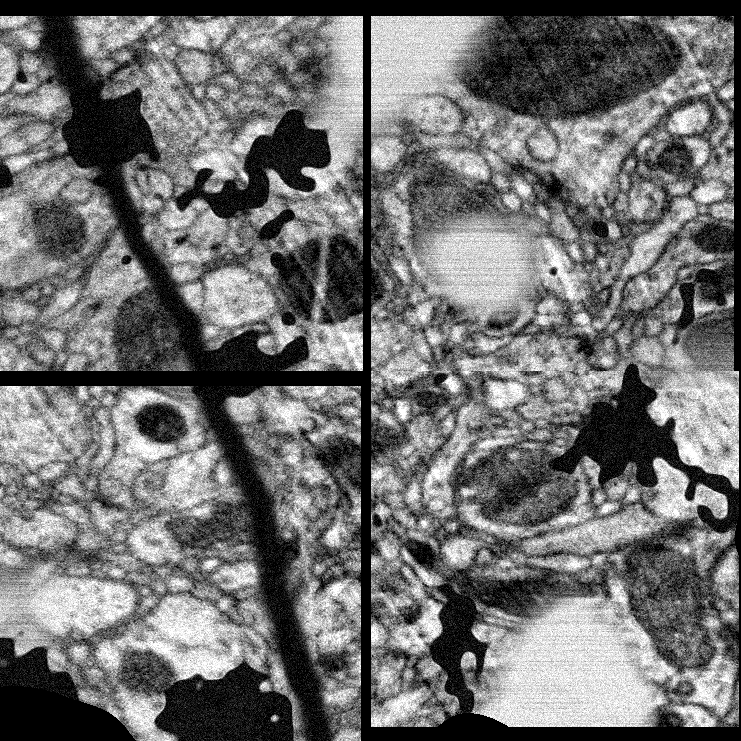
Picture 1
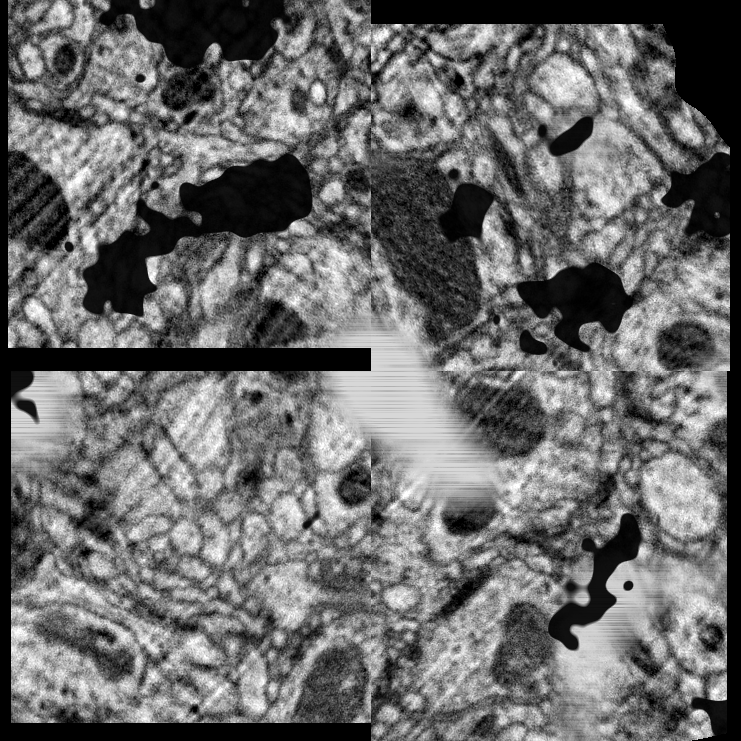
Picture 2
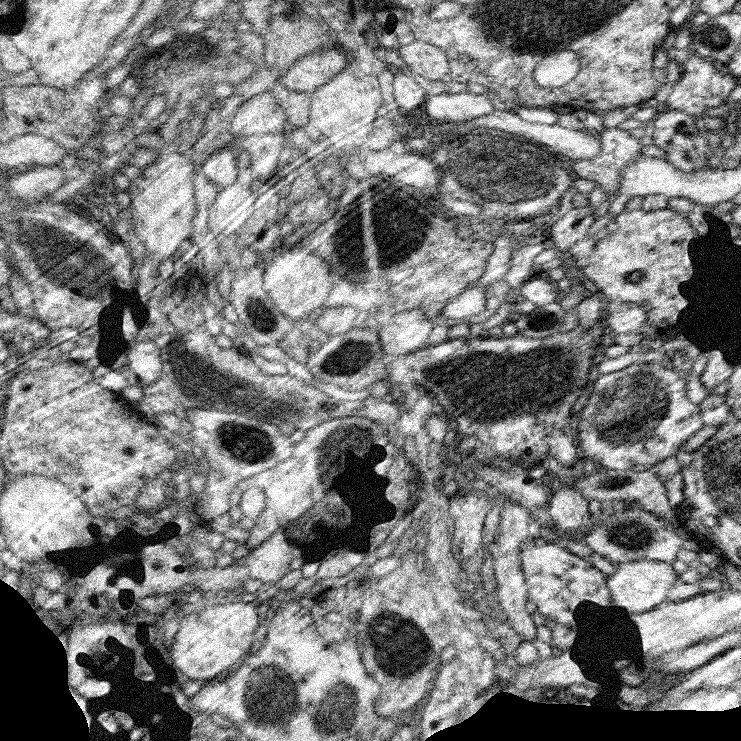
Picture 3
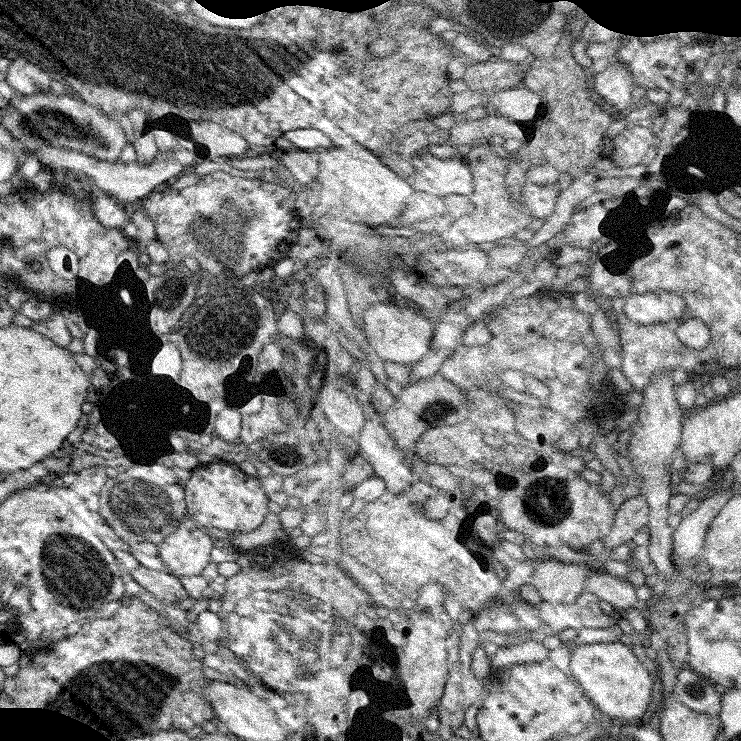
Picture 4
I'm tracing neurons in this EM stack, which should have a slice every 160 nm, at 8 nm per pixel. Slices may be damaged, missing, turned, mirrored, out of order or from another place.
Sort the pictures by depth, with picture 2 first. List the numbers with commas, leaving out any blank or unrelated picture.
2, 3, 1, 4

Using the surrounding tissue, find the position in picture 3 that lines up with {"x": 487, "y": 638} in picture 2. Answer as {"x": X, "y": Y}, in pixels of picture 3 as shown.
{"x": 70, "y": 421}

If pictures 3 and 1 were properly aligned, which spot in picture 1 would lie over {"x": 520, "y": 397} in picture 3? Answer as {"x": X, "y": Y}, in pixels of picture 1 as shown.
{"x": 407, "y": 462}

